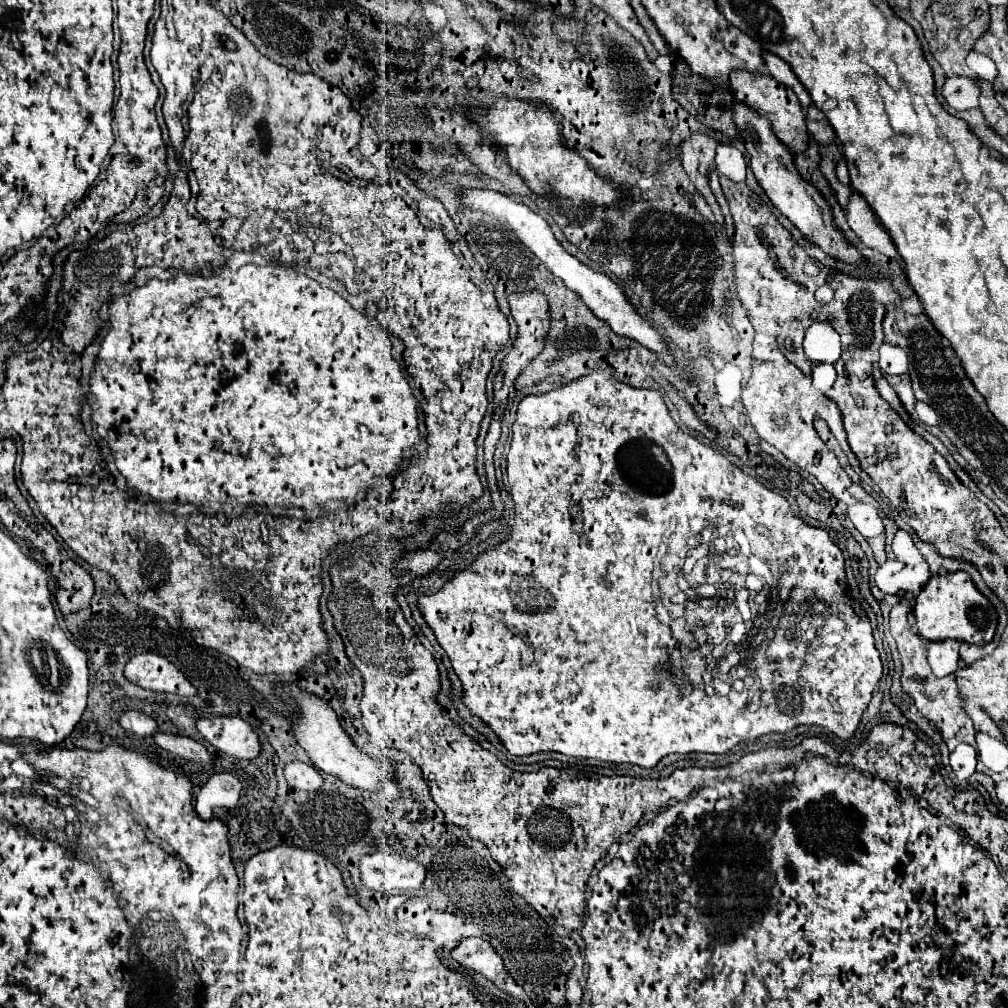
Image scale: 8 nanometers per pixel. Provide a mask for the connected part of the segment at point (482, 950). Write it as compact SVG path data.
M468 937L452 951L452 957L460 965L482 973L484 977L494 981L498 987L506 985L508 971L504 967L504 961L488 941L480 937Z

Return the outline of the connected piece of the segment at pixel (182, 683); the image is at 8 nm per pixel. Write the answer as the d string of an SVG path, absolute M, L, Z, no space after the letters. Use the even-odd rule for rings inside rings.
M142 653L130 657L124 667L124 675L128 681L150 691L178 693L186 697L198 693L194 685L182 675L182 671L178 671L168 659L156 653Z

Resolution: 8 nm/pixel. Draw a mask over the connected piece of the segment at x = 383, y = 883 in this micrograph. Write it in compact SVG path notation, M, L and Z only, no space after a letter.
M386 851L364 855L360 859L360 871L364 887L380 893L420 889L426 877L422 863Z

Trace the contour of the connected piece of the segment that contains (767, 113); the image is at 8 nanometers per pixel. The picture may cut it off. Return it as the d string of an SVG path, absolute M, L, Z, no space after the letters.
M732 69L730 71L730 87L740 103L746 103L752 107L758 115L766 117L772 125L772 131L776 137L790 149L790 151L806 151L808 143L808 131L806 131L806 117L802 113L802 107L798 103L798 97L790 87L774 81L766 73L750 73L744 69Z

